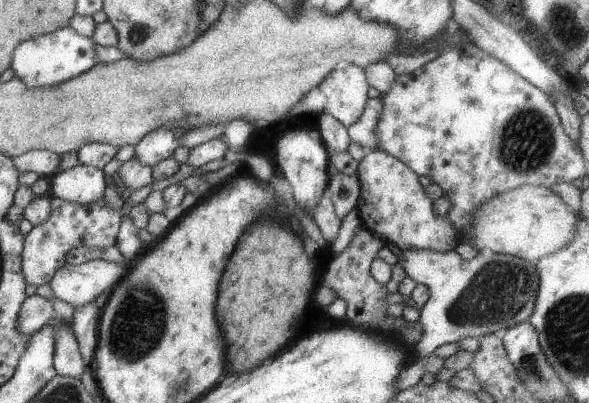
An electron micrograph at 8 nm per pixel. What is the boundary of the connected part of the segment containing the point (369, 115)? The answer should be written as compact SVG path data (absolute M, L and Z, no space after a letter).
M379 97L368 99L361 116L346 128L349 140L359 145L364 152L379 150L374 132L382 110L382 100Z

